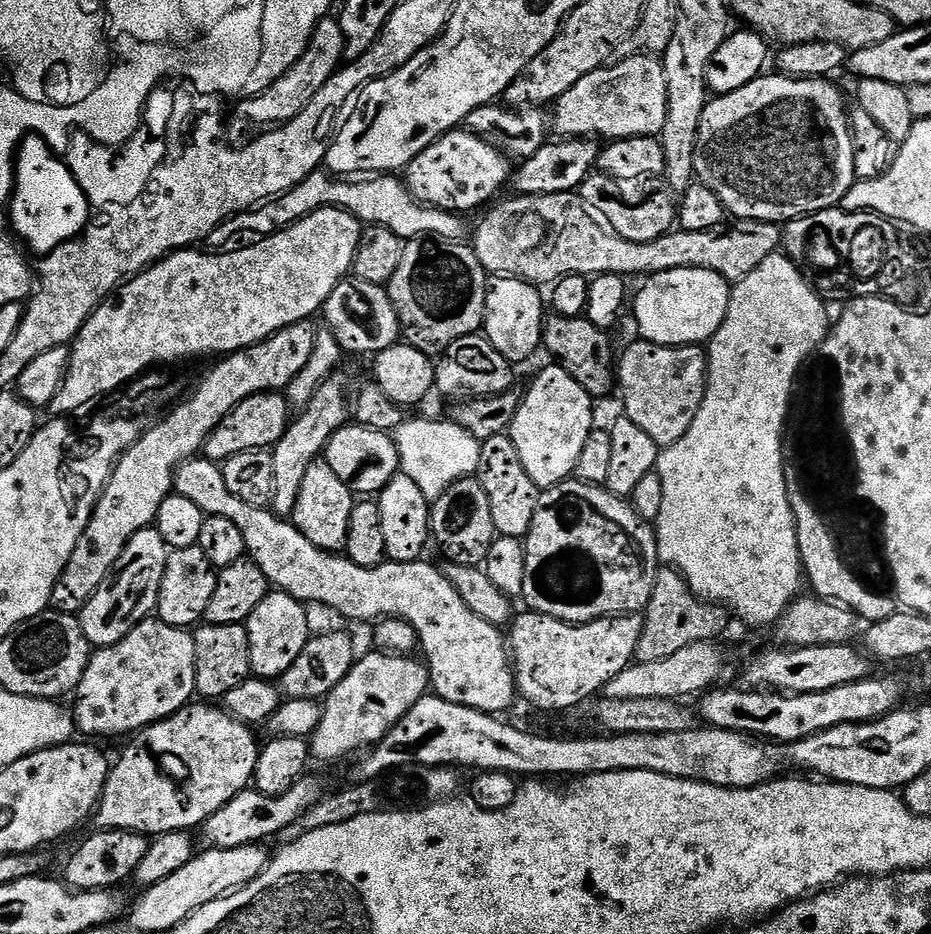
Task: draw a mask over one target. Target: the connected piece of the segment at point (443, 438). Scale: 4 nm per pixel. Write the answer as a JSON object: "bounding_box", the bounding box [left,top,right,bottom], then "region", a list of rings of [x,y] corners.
{"bounding_box":[394,418,481,502],"region":[[[408,418],[394,430],[400,472],[410,477],[414,486],[418,486],[430,502],[438,499],[454,482],[475,477],[476,468],[480,465],[481,441],[456,424],[444,420]]]}

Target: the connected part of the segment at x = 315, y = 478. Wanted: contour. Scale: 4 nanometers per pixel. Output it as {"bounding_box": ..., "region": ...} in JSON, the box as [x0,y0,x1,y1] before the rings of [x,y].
{"bounding_box":[290,458,354,554],"region":[[[318,458],[306,470],[306,478],[302,478],[302,490],[298,490],[298,502],[290,520],[296,529],[324,554],[336,554],[345,547],[350,526],[350,514],[354,503],[354,493],[330,470],[323,458]]]}

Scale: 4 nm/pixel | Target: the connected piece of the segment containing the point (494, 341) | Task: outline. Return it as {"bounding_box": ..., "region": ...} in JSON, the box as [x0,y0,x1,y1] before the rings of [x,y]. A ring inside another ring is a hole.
{"bounding_box":[482,276,546,366],"region":[[[510,276],[495,277],[488,285],[482,332],[488,337],[488,341],[494,346],[494,350],[498,350],[498,354],[502,354],[502,358],[506,358],[508,363],[513,366],[519,366],[523,360],[530,359],[536,351],[538,353],[541,351],[546,319],[546,311],[544,312],[546,300],[545,297],[544,300],[540,297],[540,292],[541,289],[537,285],[527,284],[525,280],[513,280]]]}

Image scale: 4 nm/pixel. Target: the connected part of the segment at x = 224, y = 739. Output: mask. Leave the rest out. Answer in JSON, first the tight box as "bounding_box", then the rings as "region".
{"bounding_box":[94,702,261,838],"region":[[[197,702],[189,703],[188,707],[180,709],[172,716],[167,716],[164,720],[159,720],[157,724],[150,724],[143,729],[135,737],[136,740],[124,753],[120,756],[120,761],[111,765],[108,773],[108,780],[104,784],[104,795],[100,797],[100,802],[96,806],[94,813],[94,824],[97,829],[103,830],[106,828],[122,828],[129,832],[139,832],[147,834],[149,837],[155,838],[161,836],[163,832],[183,832],[185,830],[199,829],[208,819],[214,814],[218,814],[218,810],[222,810],[222,806],[229,804],[239,792],[245,791],[253,783],[256,775],[256,763],[260,757],[261,745],[256,744],[256,736],[249,725],[244,724],[240,720],[235,720],[231,714],[225,712],[223,707],[216,706],[211,708],[211,703],[200,702],[204,704],[196,704]]]}

